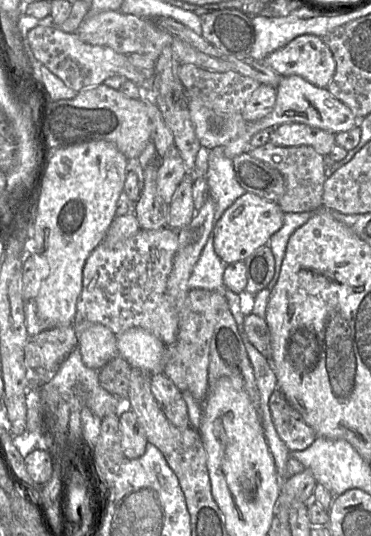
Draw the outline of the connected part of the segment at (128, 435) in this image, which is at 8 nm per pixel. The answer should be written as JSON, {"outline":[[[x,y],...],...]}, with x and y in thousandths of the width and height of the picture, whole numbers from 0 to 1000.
{"outline":[[[356,765],[337,767],[321,776],[326,804],[326,832],[340,856],[380,853],[391,841],[399,821],[367,772]]]}

